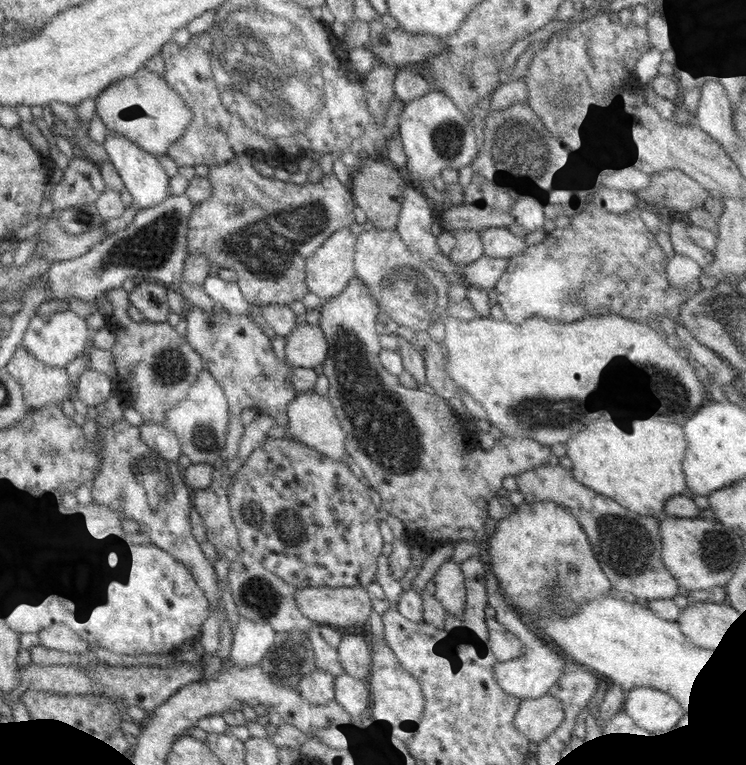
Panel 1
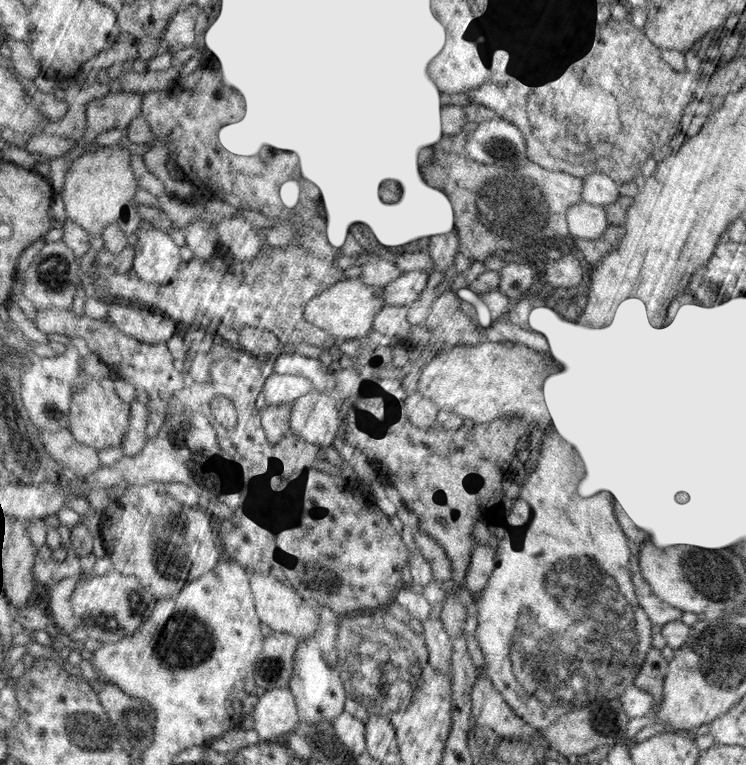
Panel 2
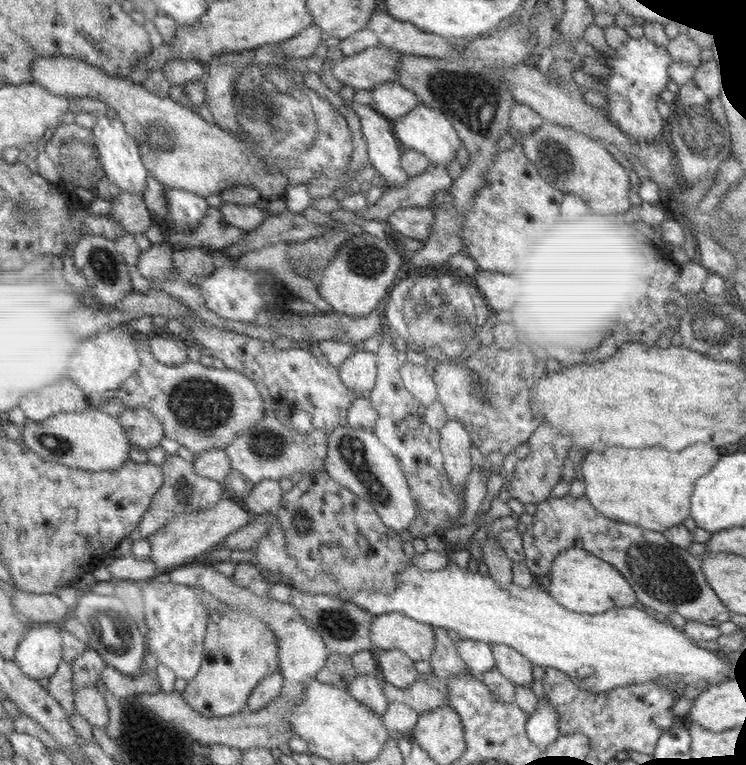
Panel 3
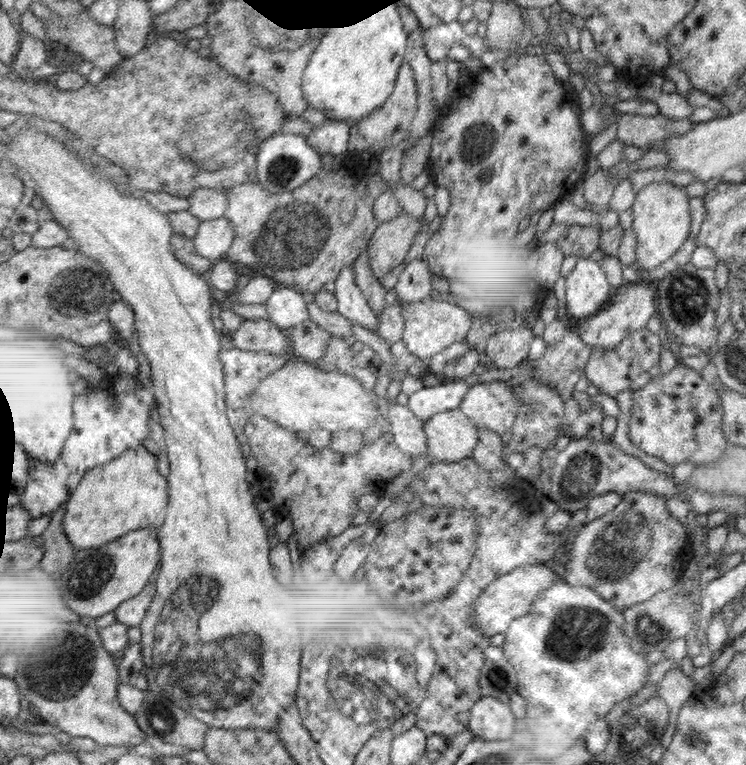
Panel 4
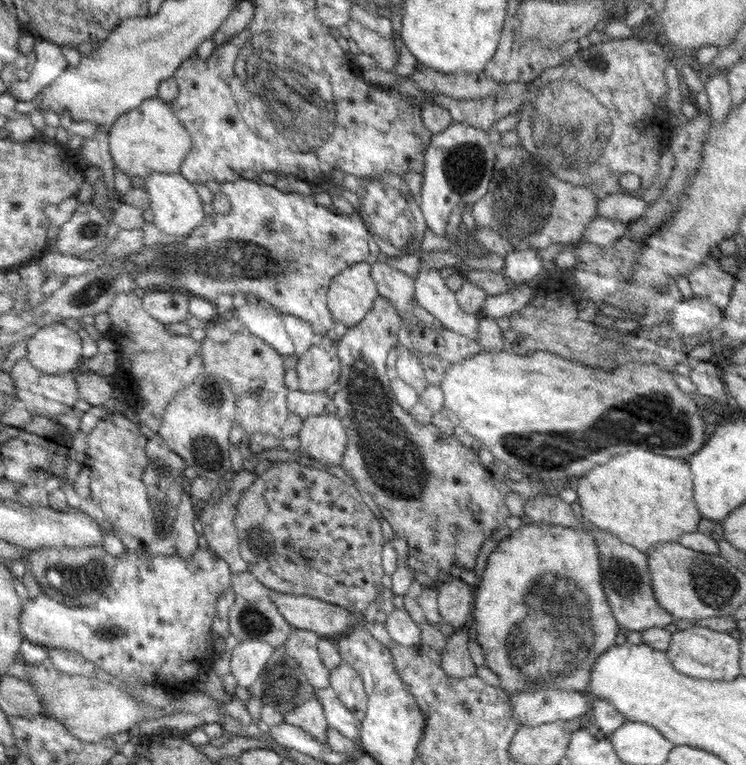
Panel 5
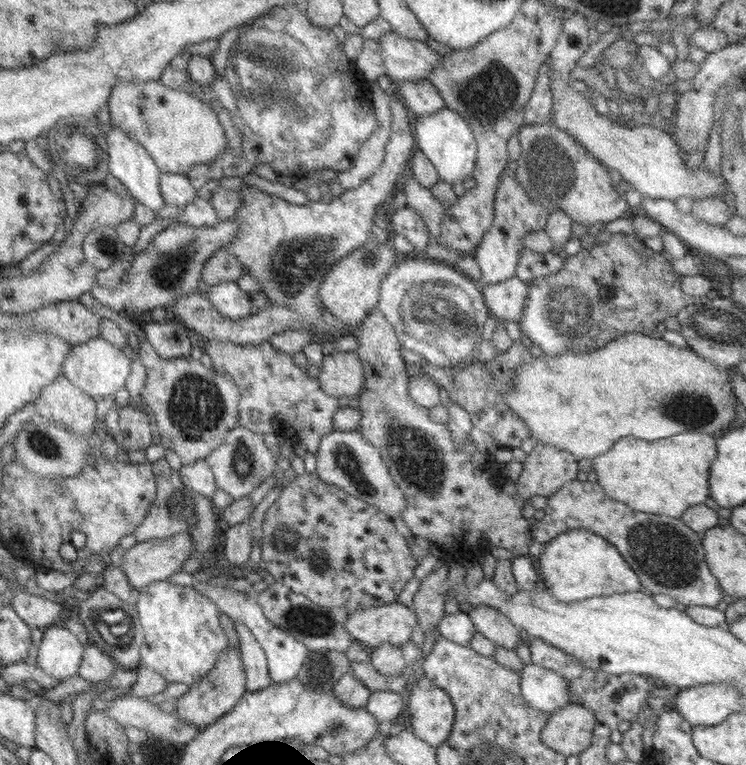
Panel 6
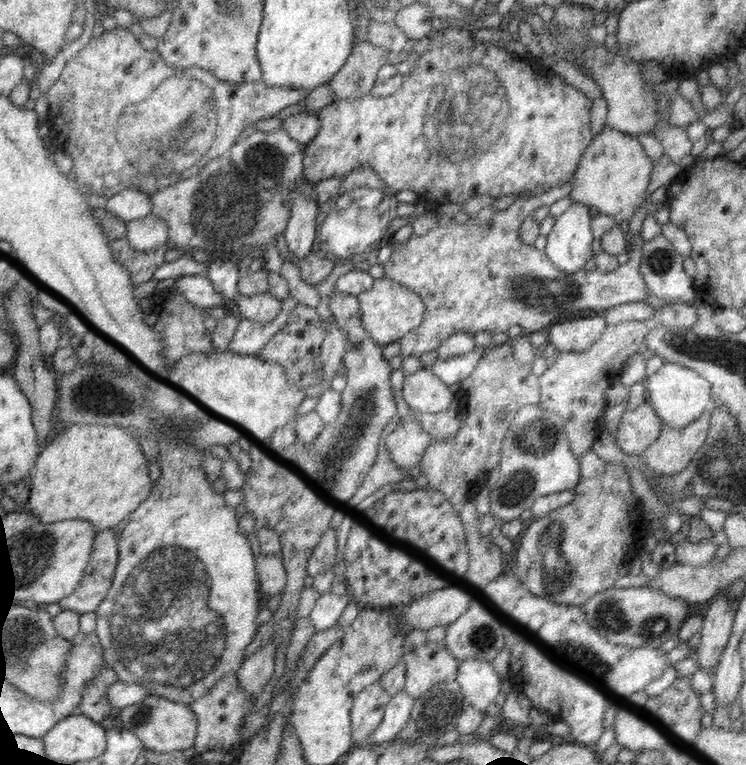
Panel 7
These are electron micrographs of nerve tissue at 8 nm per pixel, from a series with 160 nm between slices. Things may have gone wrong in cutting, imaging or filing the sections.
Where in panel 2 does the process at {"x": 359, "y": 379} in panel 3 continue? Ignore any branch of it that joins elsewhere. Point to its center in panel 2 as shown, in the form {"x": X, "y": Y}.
{"x": 281, "y": 389}

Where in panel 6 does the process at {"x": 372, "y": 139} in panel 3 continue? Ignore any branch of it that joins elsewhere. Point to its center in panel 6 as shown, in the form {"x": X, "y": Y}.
{"x": 422, "y": 200}

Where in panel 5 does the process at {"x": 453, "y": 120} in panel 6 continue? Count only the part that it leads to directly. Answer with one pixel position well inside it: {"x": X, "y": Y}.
{"x": 458, "y": 166}

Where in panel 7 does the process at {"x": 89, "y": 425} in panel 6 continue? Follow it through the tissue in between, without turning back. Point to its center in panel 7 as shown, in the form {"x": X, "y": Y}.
{"x": 674, "y": 451}

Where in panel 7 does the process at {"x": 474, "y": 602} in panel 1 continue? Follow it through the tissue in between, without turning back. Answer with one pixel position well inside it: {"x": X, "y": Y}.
{"x": 255, "y": 671}

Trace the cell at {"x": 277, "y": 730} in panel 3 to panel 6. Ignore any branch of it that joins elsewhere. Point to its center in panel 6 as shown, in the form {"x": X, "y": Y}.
{"x": 128, "y": 711}

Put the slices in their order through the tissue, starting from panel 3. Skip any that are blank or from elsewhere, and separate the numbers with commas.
3, 6, 1, 5, 7, 2, 4

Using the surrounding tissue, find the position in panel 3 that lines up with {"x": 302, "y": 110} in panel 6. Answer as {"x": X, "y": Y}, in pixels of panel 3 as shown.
{"x": 291, "y": 133}

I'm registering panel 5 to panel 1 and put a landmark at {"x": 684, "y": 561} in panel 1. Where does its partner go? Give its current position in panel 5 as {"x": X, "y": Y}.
{"x": 687, "y": 594}

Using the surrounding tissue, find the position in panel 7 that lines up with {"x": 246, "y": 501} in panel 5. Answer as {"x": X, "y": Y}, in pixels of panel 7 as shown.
{"x": 463, "y": 534}

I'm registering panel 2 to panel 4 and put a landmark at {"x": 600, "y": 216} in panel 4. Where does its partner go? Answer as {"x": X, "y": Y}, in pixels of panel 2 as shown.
{"x": 153, "y": 201}

